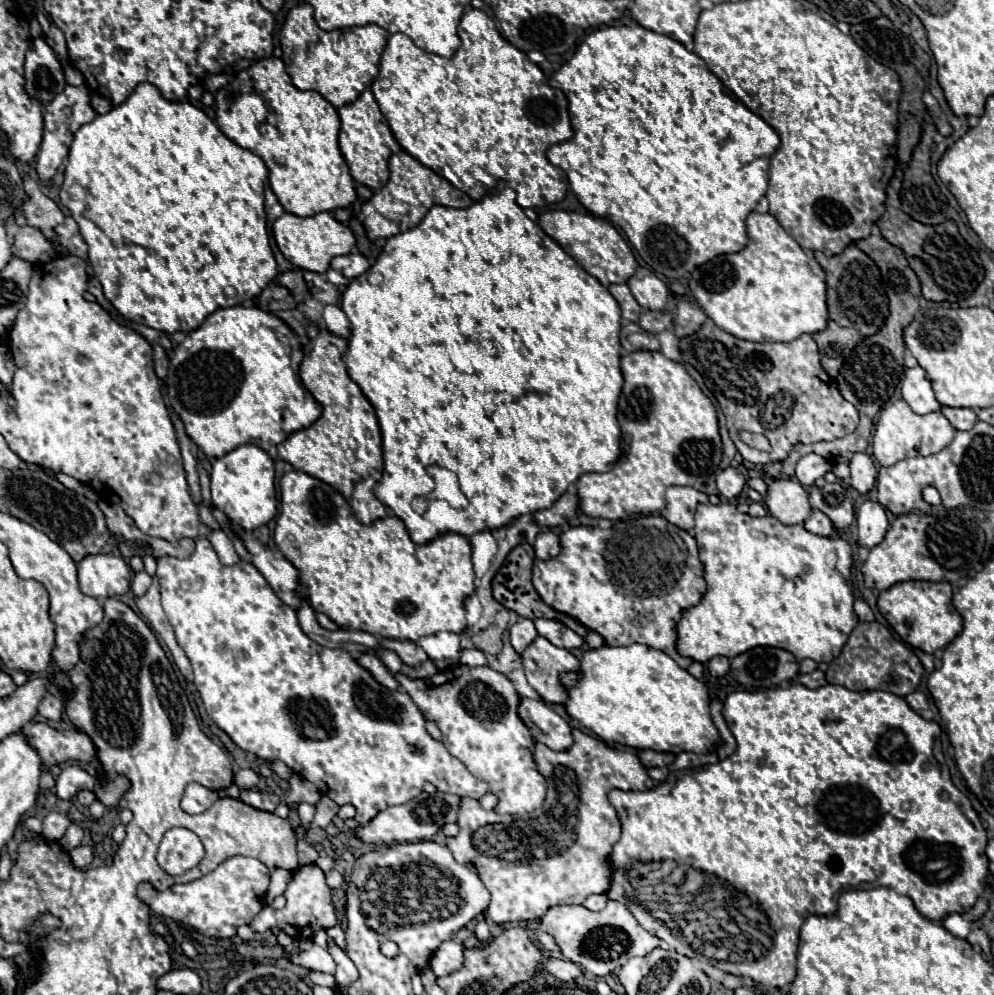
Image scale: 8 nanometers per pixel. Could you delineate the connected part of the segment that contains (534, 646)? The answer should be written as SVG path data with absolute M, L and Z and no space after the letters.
M541 636L527 646L521 658L529 684L543 696L545 702L563 706L569 692L559 676L567 672L579 674L579 660L569 650L557 648Z

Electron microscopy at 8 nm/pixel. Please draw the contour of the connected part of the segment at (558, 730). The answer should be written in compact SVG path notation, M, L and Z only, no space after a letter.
M523 698L519 706L521 720L529 726L533 738L551 750L565 752L573 746L573 734L567 720L563 720L555 710L543 702Z

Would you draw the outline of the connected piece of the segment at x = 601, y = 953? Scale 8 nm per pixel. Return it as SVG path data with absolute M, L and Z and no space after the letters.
M609 900L601 912L591 912L583 906L553 906L541 918L541 930L551 934L561 948L561 954L583 966L593 976L609 976L635 956L659 948L661 940L637 924L635 916L623 902Z

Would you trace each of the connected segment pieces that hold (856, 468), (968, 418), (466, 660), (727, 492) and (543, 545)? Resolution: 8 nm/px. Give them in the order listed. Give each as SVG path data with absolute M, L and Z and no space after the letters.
M855 454L849 462L851 468L851 486L859 492L869 492L875 484L875 476L877 476L877 468L871 460L871 456L867 454Z
M941 408L941 412L947 416L947 420L957 430L971 430L977 422L977 414L973 408Z
M471 648L471 650L461 650L459 662L465 664L465 666L471 666L471 668L477 668L477 666L485 666L487 658L485 658L485 654L481 650Z
M725 468L723 472L717 474L717 488L719 488L721 496L727 500L737 498L743 492L745 484L747 484L745 476L735 468Z
M541 532L535 540L535 556L539 560L551 560L559 554L561 546L559 546L559 536L553 532Z

